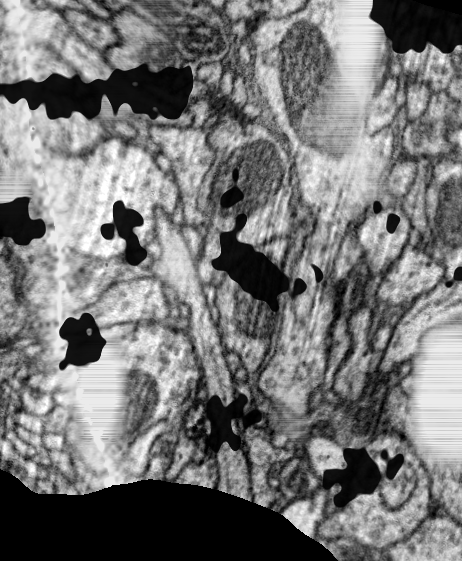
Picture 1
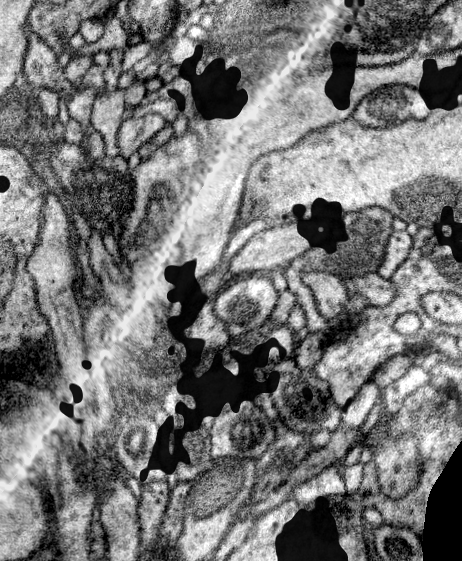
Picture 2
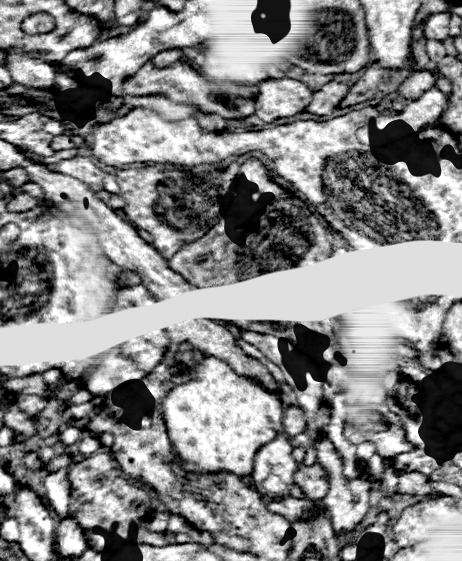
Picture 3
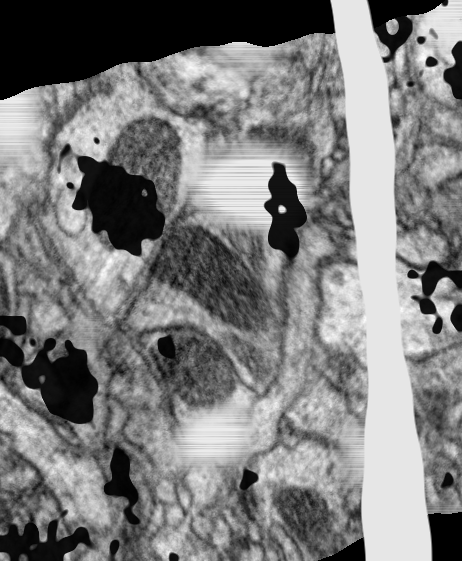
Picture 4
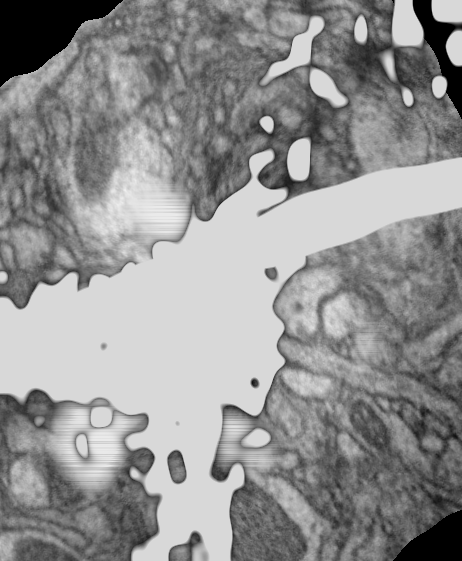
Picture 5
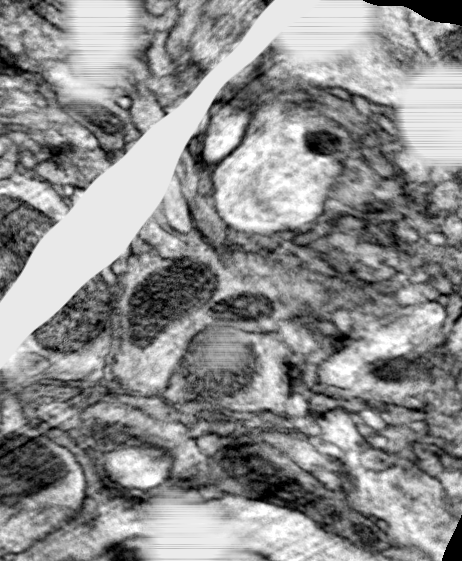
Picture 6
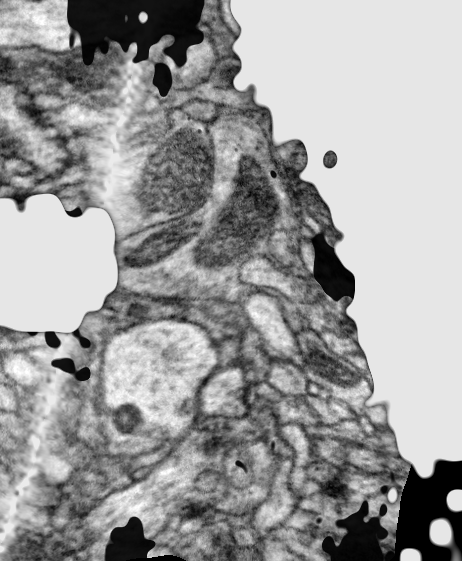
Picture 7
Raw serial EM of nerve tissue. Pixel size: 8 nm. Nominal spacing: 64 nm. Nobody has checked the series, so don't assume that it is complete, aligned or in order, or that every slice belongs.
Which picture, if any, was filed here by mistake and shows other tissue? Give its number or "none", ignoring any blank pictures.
2

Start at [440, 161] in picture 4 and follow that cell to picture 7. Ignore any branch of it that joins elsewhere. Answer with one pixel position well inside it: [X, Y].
[283, 501]

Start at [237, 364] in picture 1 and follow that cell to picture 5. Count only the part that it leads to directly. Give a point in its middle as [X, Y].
[62, 256]

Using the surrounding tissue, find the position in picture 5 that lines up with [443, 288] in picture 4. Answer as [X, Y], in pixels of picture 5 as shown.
[312, 274]

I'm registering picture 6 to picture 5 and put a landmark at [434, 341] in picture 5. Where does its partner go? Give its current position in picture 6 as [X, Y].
[181, 37]

